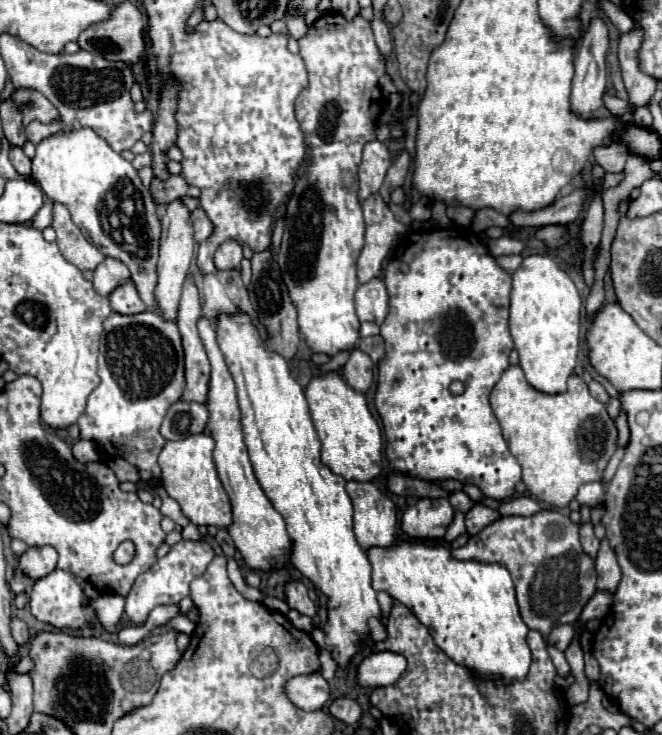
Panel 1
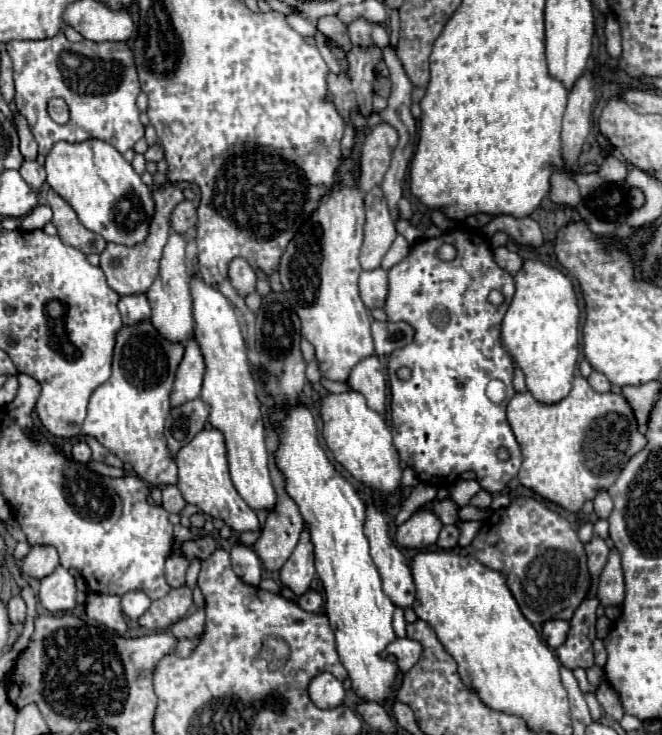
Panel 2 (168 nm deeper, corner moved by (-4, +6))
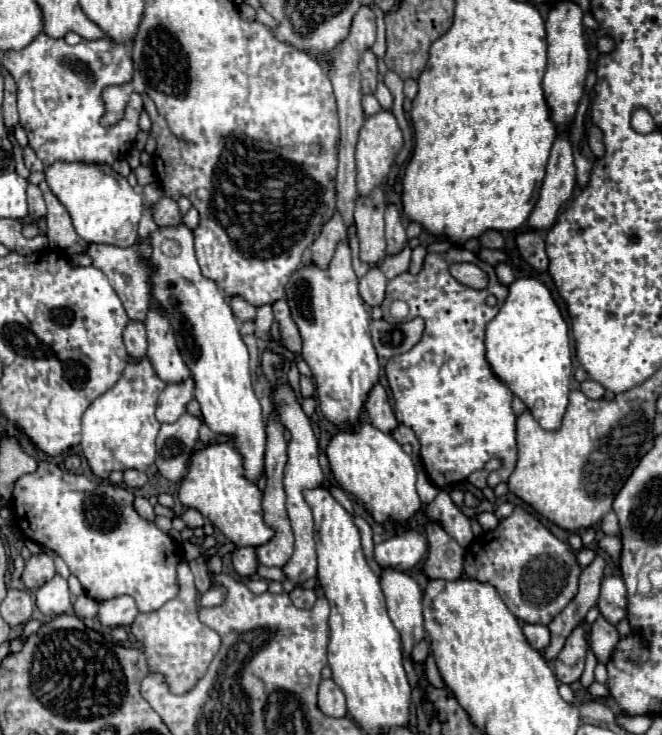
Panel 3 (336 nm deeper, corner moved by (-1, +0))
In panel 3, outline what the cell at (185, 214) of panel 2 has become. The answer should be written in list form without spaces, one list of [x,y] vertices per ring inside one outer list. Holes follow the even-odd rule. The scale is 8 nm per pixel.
[[[162,196],[152,206],[152,216],[154,216],[154,222],[158,226],[172,226],[172,224],[180,224],[182,222],[178,204],[172,198],[168,198],[168,196]]]

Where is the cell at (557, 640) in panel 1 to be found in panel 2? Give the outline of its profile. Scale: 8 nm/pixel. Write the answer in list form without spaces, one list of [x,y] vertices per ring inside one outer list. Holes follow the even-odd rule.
[[[551,620],[543,624],[543,638],[551,648],[559,648],[569,634],[569,622],[567,620]]]

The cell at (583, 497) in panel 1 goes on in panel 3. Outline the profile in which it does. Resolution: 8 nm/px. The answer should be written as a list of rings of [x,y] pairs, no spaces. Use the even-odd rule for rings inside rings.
[[[608,512],[602,518],[602,532],[606,536],[620,536],[620,524],[618,524],[618,518],[616,518],[614,512]]]

